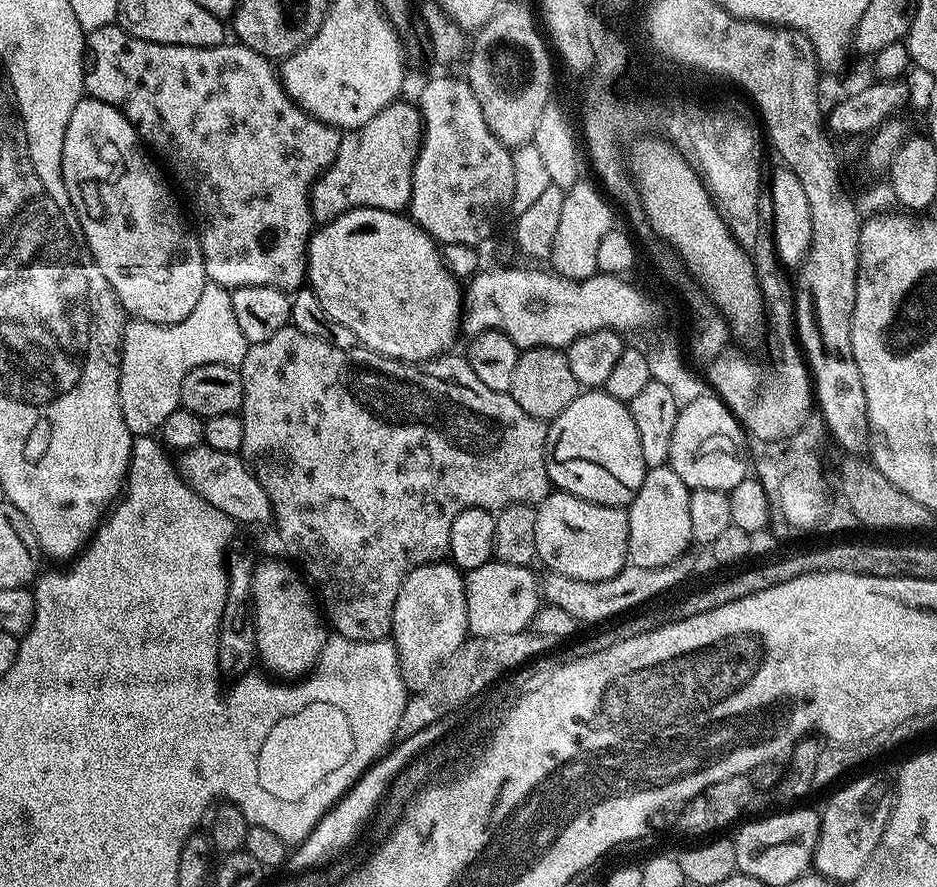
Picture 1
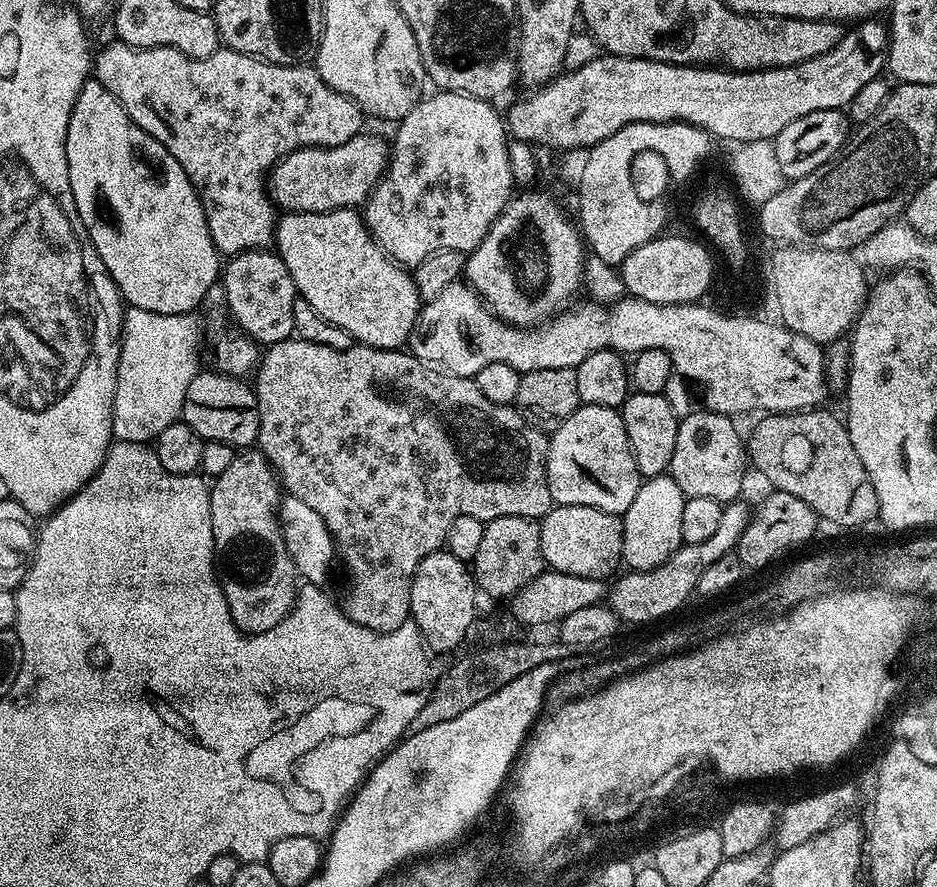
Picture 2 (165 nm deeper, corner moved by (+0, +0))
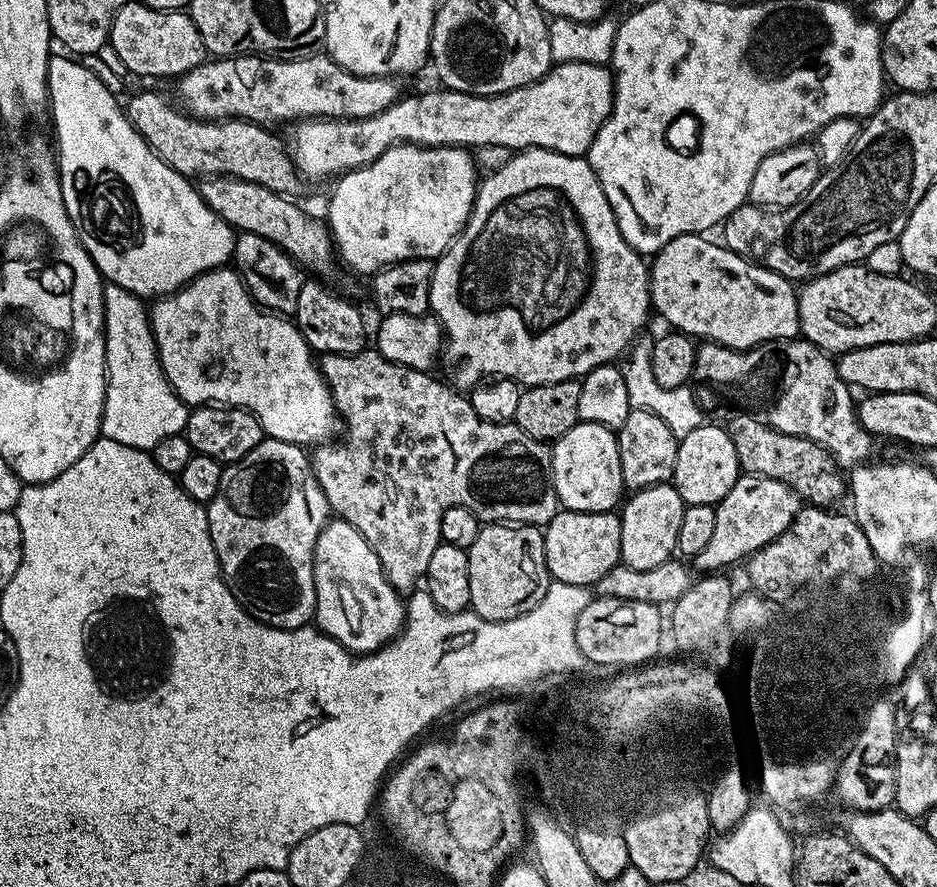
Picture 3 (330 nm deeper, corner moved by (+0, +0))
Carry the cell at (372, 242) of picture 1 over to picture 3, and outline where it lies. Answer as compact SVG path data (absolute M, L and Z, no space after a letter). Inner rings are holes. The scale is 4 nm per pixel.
M214 176L205 179L199 185L200 197L228 225L240 232L262 234L270 242L274 242L287 256L291 256L301 269L312 274L328 272L334 264L334 241L323 219L315 220L308 212L303 212L292 198L279 196L274 190L266 190L266 186L258 186L254 182L233 180L230 176Z

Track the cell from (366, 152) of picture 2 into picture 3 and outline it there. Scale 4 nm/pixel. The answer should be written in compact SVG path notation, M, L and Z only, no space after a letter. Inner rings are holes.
M140 92L126 100L128 121L166 166L189 178L230 176L266 186L266 190L274 190L285 198L297 195L302 177L285 143L272 133L275 131L248 120L202 120L173 104L160 92Z

